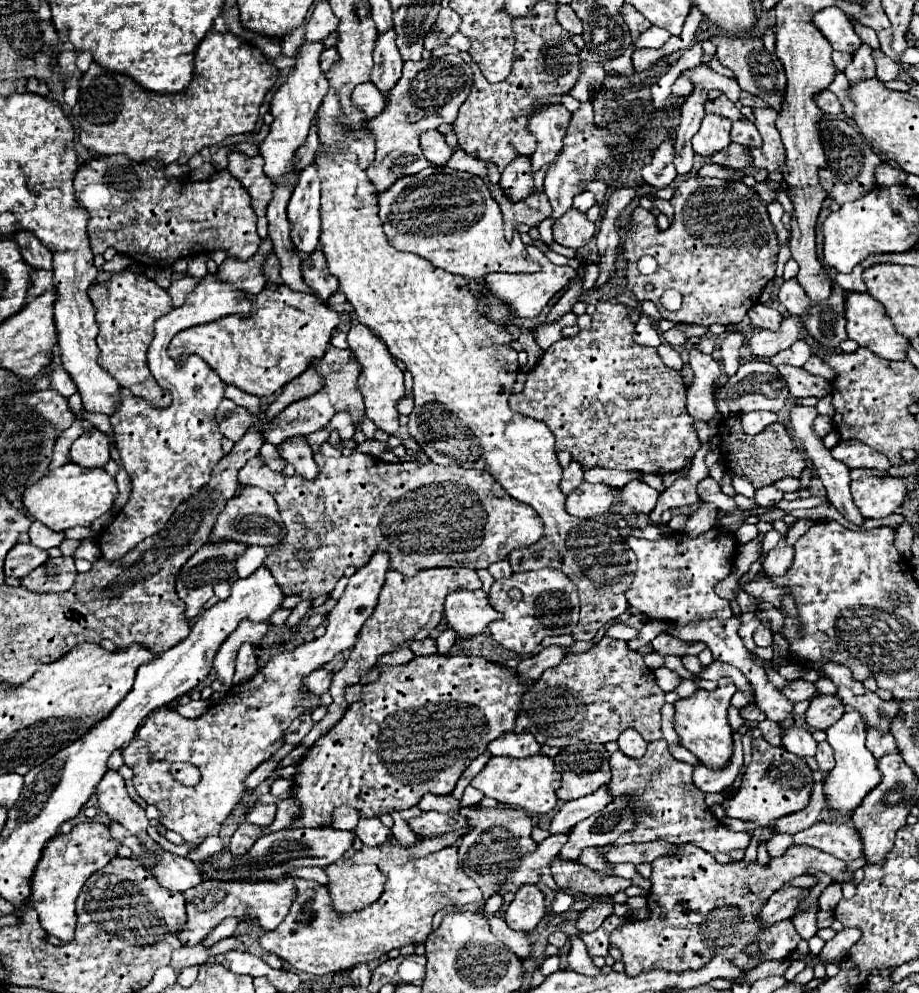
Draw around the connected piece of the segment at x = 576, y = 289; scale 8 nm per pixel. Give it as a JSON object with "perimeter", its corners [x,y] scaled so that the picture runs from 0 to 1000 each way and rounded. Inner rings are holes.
{"perimeter":[[[627,281],[627,283],[620,287],[620,291],[618,291],[618,293],[607,301],[607,305],[601,309],[594,325],[605,323],[605,321],[612,319],[614,315],[620,315],[620,313],[622,313],[622,307],[631,301],[631,297],[633,297],[633,281]]]}

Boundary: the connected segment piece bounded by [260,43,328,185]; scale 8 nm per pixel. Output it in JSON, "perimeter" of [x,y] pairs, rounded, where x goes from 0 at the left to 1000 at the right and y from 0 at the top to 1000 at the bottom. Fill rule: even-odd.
{"perimeter":[[[331,43],[322,55],[322,67],[316,72],[313,82],[300,92],[296,106],[294,106],[294,114],[298,118],[296,126],[294,126],[294,134],[292,138],[283,144],[283,156],[287,158],[287,174],[289,178],[298,184],[305,186],[311,180],[311,176],[318,176],[320,170],[320,162],[322,162],[322,152],[333,144],[335,132],[339,128],[339,122],[344,118],[346,108],[350,106],[353,96],[357,94],[357,80],[348,69],[348,53],[353,51],[350,43]]]}

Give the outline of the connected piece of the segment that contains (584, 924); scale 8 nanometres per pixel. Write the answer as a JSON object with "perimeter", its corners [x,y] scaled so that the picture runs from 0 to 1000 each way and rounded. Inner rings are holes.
{"perimeter":[[[649,907],[644,913],[633,917],[633,921],[627,927],[627,936],[631,940],[644,940],[644,938],[649,938],[657,930],[657,925],[662,921],[666,921],[666,909]]]}

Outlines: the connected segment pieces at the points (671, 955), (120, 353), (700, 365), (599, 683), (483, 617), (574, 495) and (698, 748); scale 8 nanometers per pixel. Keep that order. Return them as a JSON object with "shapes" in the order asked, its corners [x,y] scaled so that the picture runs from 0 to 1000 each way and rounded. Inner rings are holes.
{"shapes":[[[[740,851],[736,861],[716,863],[709,869],[707,883],[707,923],[703,927],[694,927],[686,921],[681,932],[672,934],[664,942],[664,950],[677,958],[677,968],[681,972],[679,980],[694,982],[705,976],[746,978],[764,974],[764,970],[770,970],[777,962],[790,962],[792,966],[799,966],[803,974],[816,976],[829,968],[857,966],[871,948],[862,927],[849,927],[838,936],[827,938],[823,925],[829,911],[842,897],[847,897],[860,885],[875,881],[881,873],[903,881],[912,889],[929,887],[929,881],[923,879],[923,871],[918,867],[886,853],[868,851],[862,851],[855,861],[838,865],[836,871],[812,871],[810,867],[783,871],[777,867],[777,863],[773,863],[773,859],[755,851]],[[818,948],[829,950],[829,966],[816,966],[810,960]]],[[[135,271],[131,275],[122,275],[122,279],[113,285],[102,285],[96,291],[96,297],[104,309],[104,323],[109,329],[107,349],[111,355],[107,366],[148,400],[155,400],[172,410],[181,410],[185,406],[185,398],[174,392],[170,382],[163,378],[159,355],[165,345],[168,323],[187,313],[183,295],[159,277]]],[[[753,349],[751,368],[755,374],[755,384],[748,391],[748,415],[762,424],[773,424],[781,420],[781,412],[777,410],[777,384],[783,380],[783,368],[773,360]]],[[[655,641],[653,648],[644,650],[640,656],[635,658],[616,658],[612,668],[607,672],[601,672],[601,674],[594,674],[590,678],[590,682],[581,688],[581,692],[577,692],[570,700],[568,700],[568,710],[566,710],[566,716],[564,716],[564,724],[561,724],[561,730],[559,730],[559,738],[579,738],[581,744],[588,748],[588,750],[601,750],[601,752],[618,752],[618,750],[625,750],[625,748],[662,748],[662,746],[670,746],[672,740],[679,736],[679,734],[692,734],[705,748],[709,746],[716,746],[720,744],[720,736],[718,736],[718,714],[723,710],[723,696],[716,692],[714,688],[714,682],[712,678],[701,670],[701,664],[694,656],[688,656],[683,652],[681,646],[675,646],[675,644],[666,644],[666,641]]],[[[492,595],[485,601],[487,631],[501,641],[524,637],[533,625],[542,623],[544,617],[533,609],[531,597],[520,595]]],[[[633,486],[616,501],[616,515],[631,523],[642,523],[662,517],[662,511],[672,503],[672,492],[657,486]]],[[[783,684],[783,692],[779,696],[757,696],[749,704],[740,704],[733,712],[733,734],[738,738],[740,750],[746,752],[753,760],[760,762],[760,766],[773,774],[786,774],[794,768],[794,762],[799,758],[797,748],[797,732],[792,728],[792,712],[794,704],[801,698],[801,690],[794,684]]]]}

